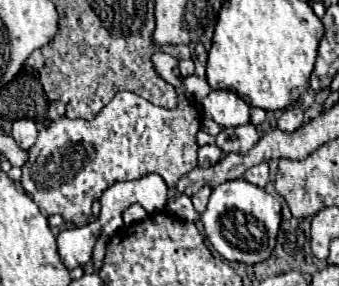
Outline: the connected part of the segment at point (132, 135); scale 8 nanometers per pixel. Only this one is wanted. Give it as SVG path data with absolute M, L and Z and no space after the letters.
M158 51L152 62L156 63L158 75L178 89L176 109L156 107L132 91L118 91L92 121L60 117L40 131L28 151L28 165L22 169L20 183L46 217L58 213L68 223L86 225L92 203L108 187L118 181L142 179L150 173L158 173L166 181L170 195L176 195L176 181L198 165L196 133L200 129L200 113L196 105L186 101L184 85L176 83L182 81L178 61Z

